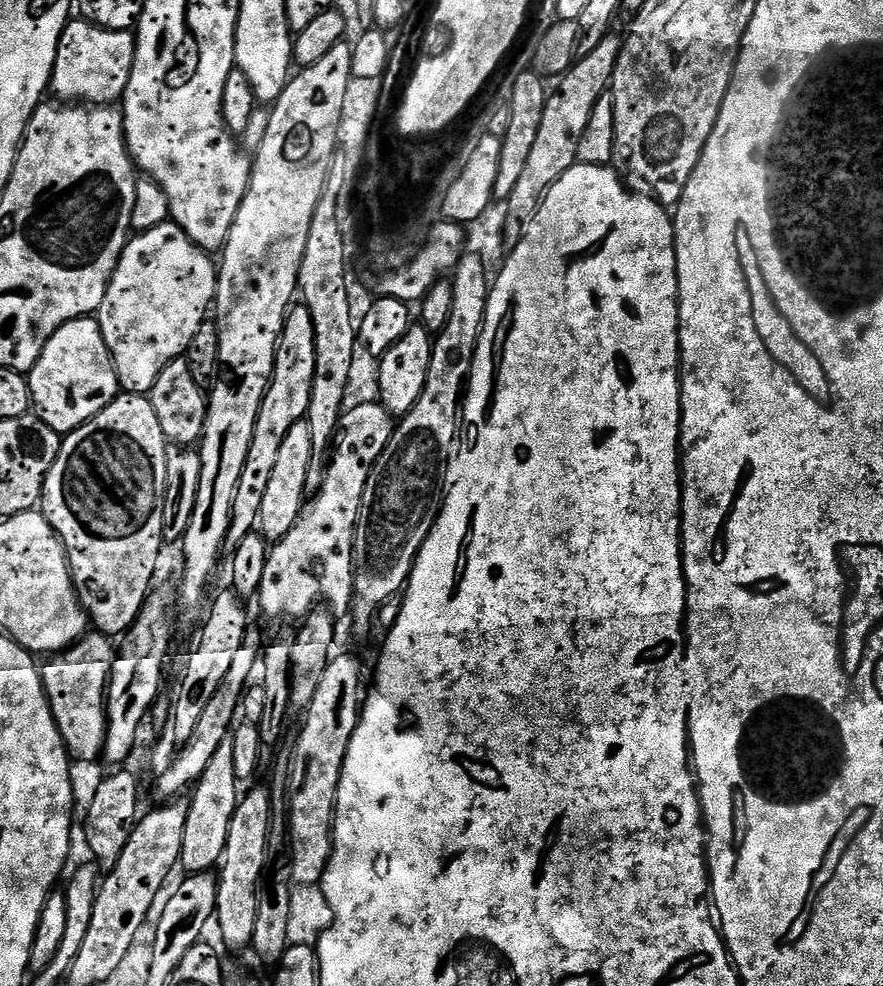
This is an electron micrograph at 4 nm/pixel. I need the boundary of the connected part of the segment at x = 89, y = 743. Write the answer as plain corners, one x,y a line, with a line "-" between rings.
88,634
49,660
52,661
42,668
44,689
69,757
73,761
99,761
104,754
104,739
108,737
108,680
112,677
112,663
116,660
113,641
103,634

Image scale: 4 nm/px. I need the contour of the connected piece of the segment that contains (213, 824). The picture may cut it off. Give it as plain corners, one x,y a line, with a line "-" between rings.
227,739
222,742
222,746
218,746
214,758
210,758
210,766
206,766
202,778
195,784
190,796
186,818
186,838
182,838
180,855
180,864
185,868
183,870
185,873
207,873
215,869
224,859
226,838
230,834
230,818
238,803
236,787
238,787
238,781
234,774
234,746
231,739

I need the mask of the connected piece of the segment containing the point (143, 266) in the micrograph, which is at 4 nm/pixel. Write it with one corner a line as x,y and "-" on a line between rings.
169,222
162,226
154,226
150,230
133,235
131,239
129,239
127,246
124,248
122,258
110,278
110,286
106,290
106,298
102,298
100,311
95,313
94,316
94,319
100,323
102,338
106,342
108,353
112,355
112,361
116,367
116,377
118,378
121,389
123,389
125,393
134,396
143,396
151,392
154,382
158,382
158,374
162,374
162,370
166,370
166,366
170,366
170,362
181,359
181,357
187,353
190,342
194,342
194,334
198,334
198,330
209,319
210,309
213,307
216,299
217,279
218,268
214,263
213,257
205,252
204,249
199,248
199,246
197,246
197,244
174,222

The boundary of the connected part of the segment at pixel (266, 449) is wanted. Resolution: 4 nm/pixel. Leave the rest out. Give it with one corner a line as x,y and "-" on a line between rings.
293,306
288,309
288,317
278,338
272,381
268,383
268,389
262,398
262,406
254,422
254,438
250,438
250,450
246,453
246,466
242,466
242,478
238,478
238,486
234,490
232,517
226,541
229,549
237,548
239,543
257,527
258,510
262,510
262,497
265,496
270,483
282,441
299,420
307,417
314,386
315,365
314,318
310,318
308,307

